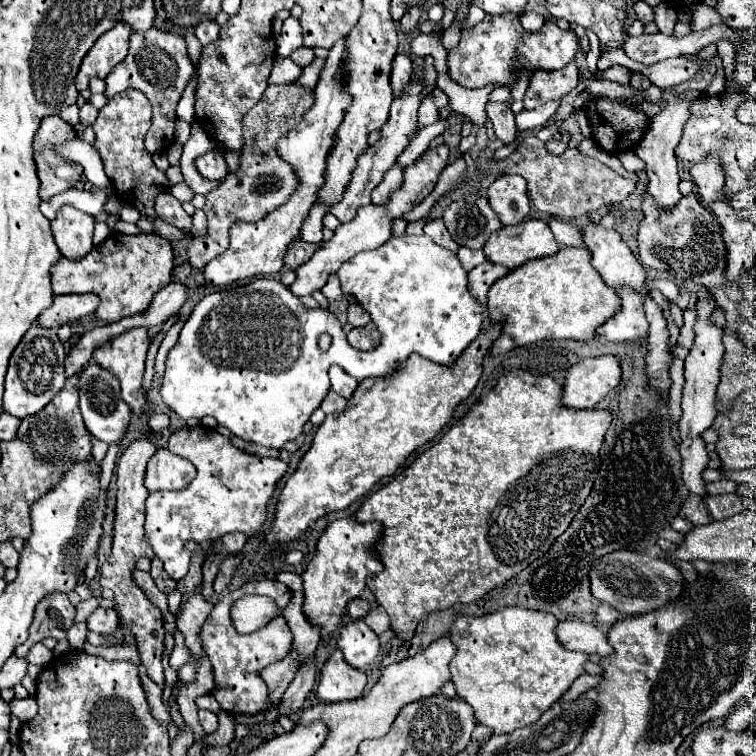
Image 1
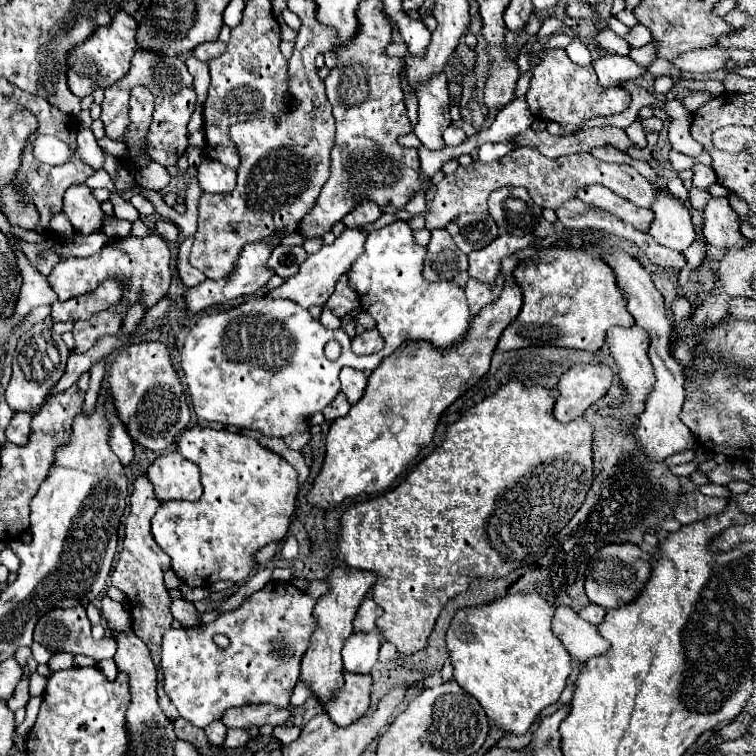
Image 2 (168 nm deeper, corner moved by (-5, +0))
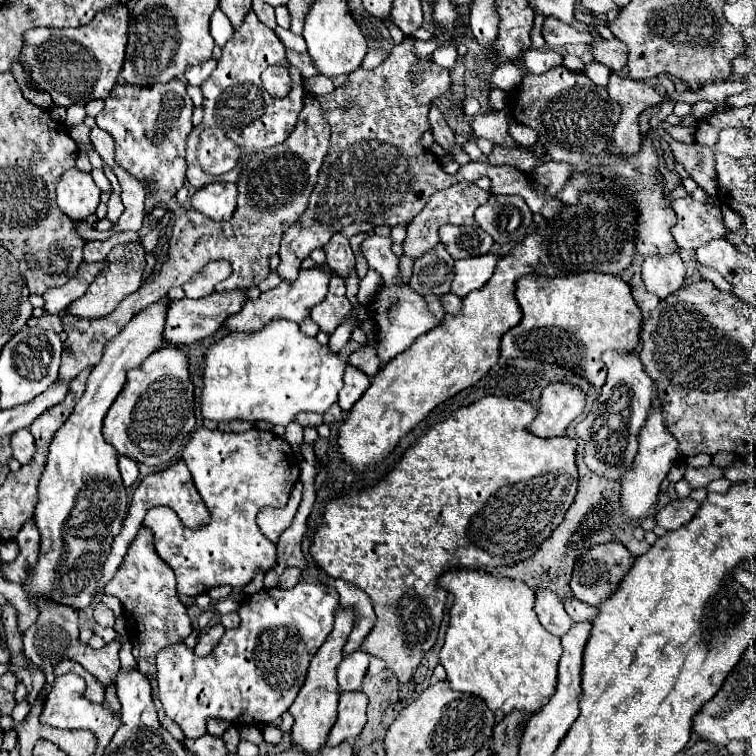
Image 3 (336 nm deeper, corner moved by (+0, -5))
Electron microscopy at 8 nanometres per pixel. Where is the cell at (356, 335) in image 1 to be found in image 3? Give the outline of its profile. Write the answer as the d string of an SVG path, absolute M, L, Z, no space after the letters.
M363 345L357 351L349 355L349 365L361 369L365 375L373 377L379 371L379 361L377 361L377 351L371 345Z

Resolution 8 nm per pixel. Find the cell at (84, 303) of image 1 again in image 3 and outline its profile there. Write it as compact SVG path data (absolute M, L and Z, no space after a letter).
M139 241L117 245L107 255L107 259L109 259L109 269L111 271L105 271L105 273L97 275L97 279L89 285L87 293L81 299L77 299L69 305L69 309L67 309L69 315L83 317L83 319L95 319L95 317L109 315L127 295L135 293L141 287L141 277L143 277L143 269L145 269L145 251L139 245Z

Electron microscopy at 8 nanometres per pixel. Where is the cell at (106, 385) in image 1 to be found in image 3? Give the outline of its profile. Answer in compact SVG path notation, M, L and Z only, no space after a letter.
M119 455L119 471L121 471L123 483L125 483L127 487L131 487L131 485L135 483L137 475L139 475L139 471L137 471L137 463L131 461L131 459L125 457L125 455Z

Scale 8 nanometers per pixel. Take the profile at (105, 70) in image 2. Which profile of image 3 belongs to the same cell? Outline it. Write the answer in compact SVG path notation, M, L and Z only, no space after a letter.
M121 5L97 13L97 17L79 29L31 29L25 33L25 69L33 73L33 81L47 91L55 105L69 107L73 103L85 105L93 99L105 99L125 63L129 13Z

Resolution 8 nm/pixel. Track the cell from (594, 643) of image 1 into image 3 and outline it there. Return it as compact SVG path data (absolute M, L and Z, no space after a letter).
M537 591L537 599L535 599L535 613L539 615L541 625L553 633L555 637L561 637L569 631L569 627L573 625L571 617L565 613L563 603L559 601L559 597L553 591Z

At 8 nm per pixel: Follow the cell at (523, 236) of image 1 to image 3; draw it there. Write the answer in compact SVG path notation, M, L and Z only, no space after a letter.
M491 251L487 255L455 261L455 279L451 285L451 293L465 297L473 289L481 289L491 279L499 259L501 257Z

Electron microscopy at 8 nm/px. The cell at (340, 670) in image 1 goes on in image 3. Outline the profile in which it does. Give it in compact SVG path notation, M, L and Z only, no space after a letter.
M363 691L341 693L339 717L333 729L329 731L327 745L333 747L333 745L339 745L341 741L353 741L361 733L367 721L365 709L367 709L367 695Z

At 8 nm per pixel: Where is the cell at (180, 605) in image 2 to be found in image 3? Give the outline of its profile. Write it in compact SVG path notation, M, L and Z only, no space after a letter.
M213 625L213 627L209 627L209 631L199 637L199 641L197 641L197 645L195 645L193 651L195 651L197 655L209 655L209 653L217 647L217 641L221 639L221 633L223 633L223 631L225 631L223 625Z

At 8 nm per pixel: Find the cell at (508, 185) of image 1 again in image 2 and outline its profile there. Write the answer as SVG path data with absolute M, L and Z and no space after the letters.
M500 188L488 198L488 214L502 234L532 234L542 218L542 208L530 200L526 188Z

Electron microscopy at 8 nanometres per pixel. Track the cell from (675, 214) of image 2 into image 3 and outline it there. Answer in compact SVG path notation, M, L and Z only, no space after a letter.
M679 249L665 255L649 255L643 261L643 283L645 289L655 293L659 299L669 297L681 287L685 279L685 265L679 257Z

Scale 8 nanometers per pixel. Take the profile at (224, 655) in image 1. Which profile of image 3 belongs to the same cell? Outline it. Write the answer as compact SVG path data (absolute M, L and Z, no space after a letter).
M297 583L293 589L261 589L241 603L239 627L225 631L219 645L207 657L195 655L193 649L183 643L163 647L157 653L157 695L165 715L183 729L187 739L203 737L207 733L209 719L225 719L237 725L271 725L297 697L313 651L323 645L333 629L333 611L337 605L339 593L325 583Z

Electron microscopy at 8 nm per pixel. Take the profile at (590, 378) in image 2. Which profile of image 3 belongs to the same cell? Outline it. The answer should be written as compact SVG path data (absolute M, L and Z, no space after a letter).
M549 383L541 393L539 415L531 423L531 433L539 437L565 435L567 425L585 409L587 395L569 383Z

